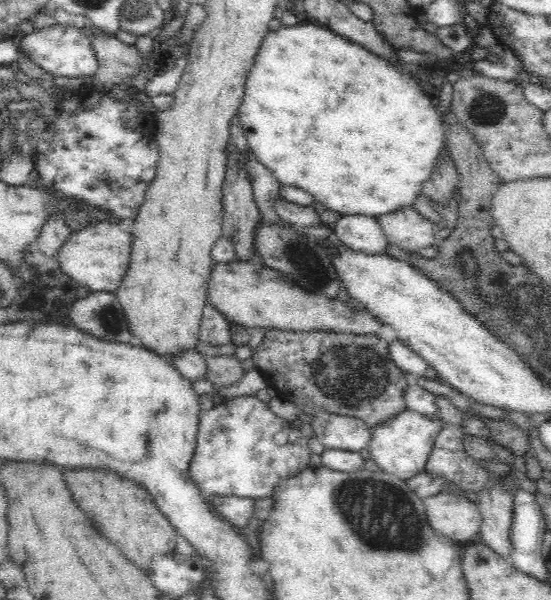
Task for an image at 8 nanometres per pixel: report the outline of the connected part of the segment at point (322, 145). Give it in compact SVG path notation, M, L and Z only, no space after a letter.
M312 21L307 24L297 23L290 27L281 26L276 31L267 32L258 48L254 66L248 73L245 95L238 109L240 124L242 124L242 130L246 132L250 150L280 183L304 189L314 197L315 202L324 205L326 210L338 212L341 216L362 215L373 218L394 213L402 207L412 207L415 200L423 194L424 182L432 177L437 163L448 154L445 141L446 130L440 115L437 107L432 105L428 90L424 90L420 82L417 83L402 63L398 64L387 57L372 53L358 43Z

